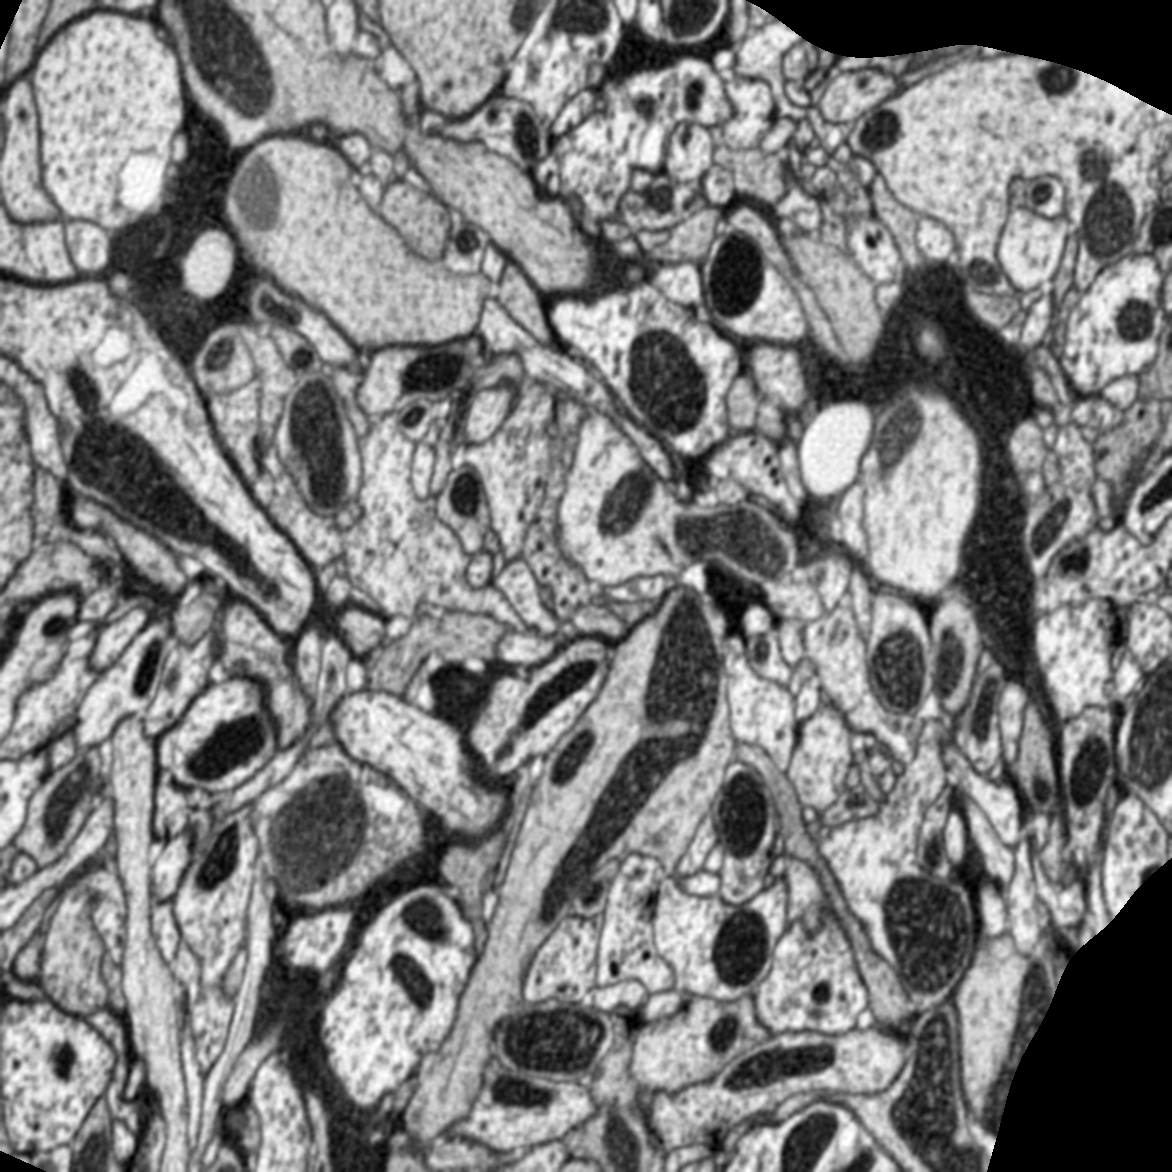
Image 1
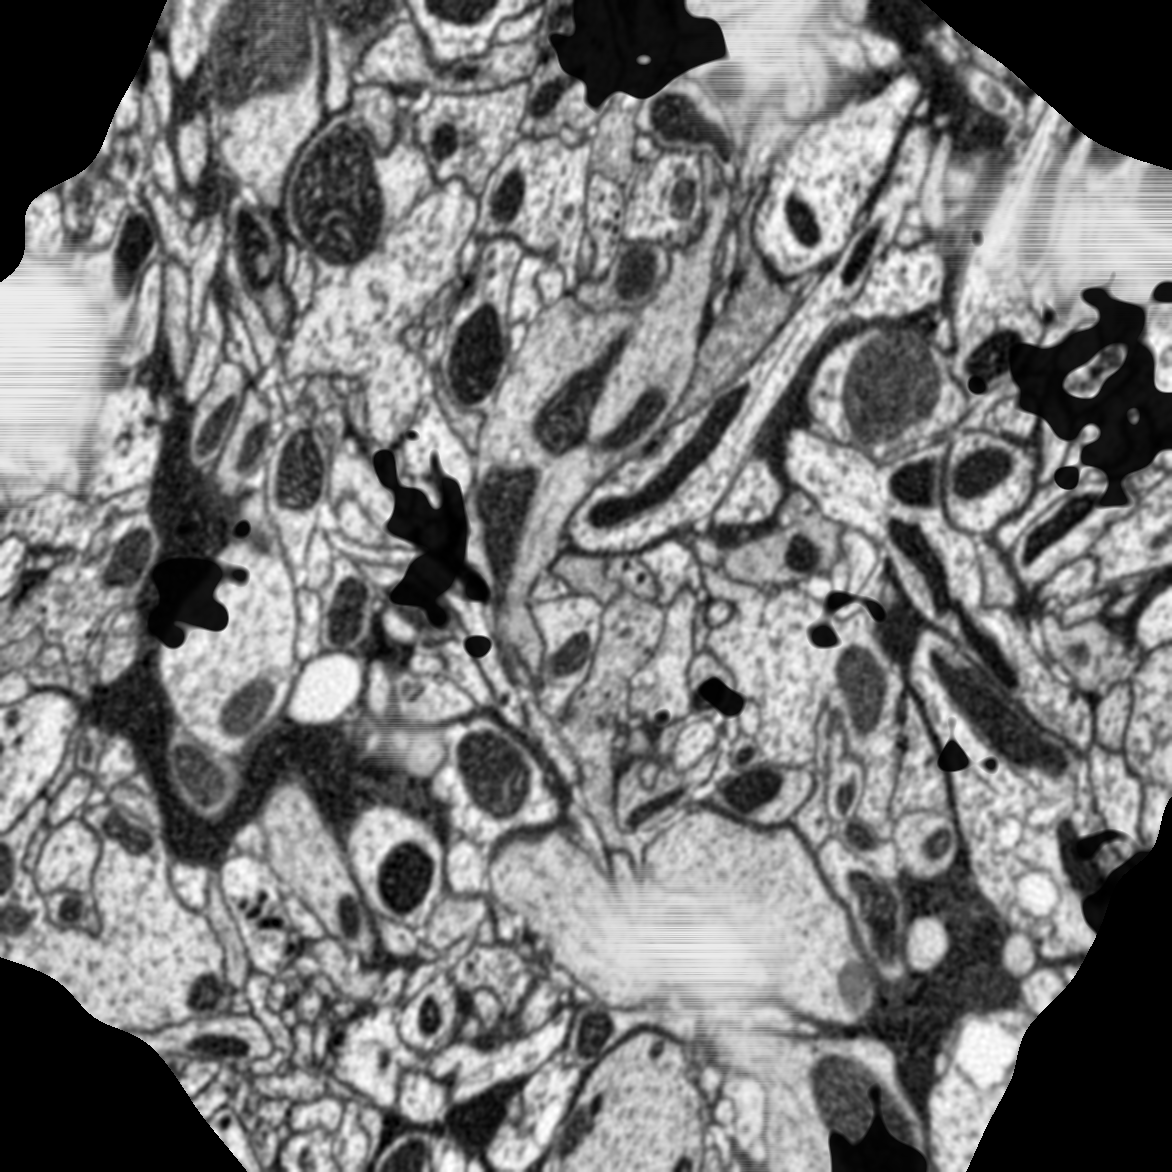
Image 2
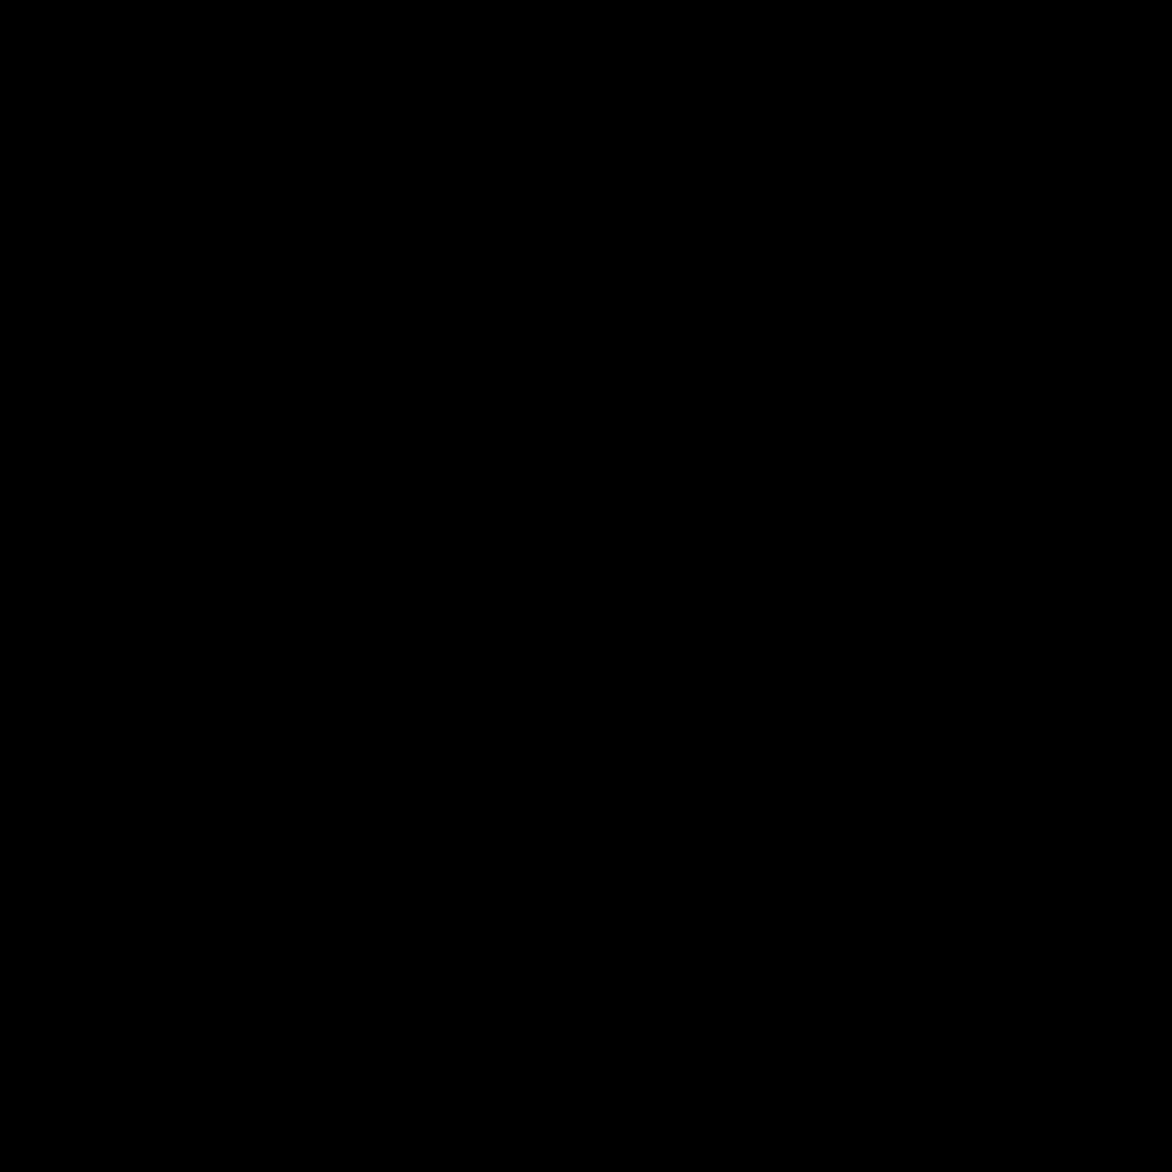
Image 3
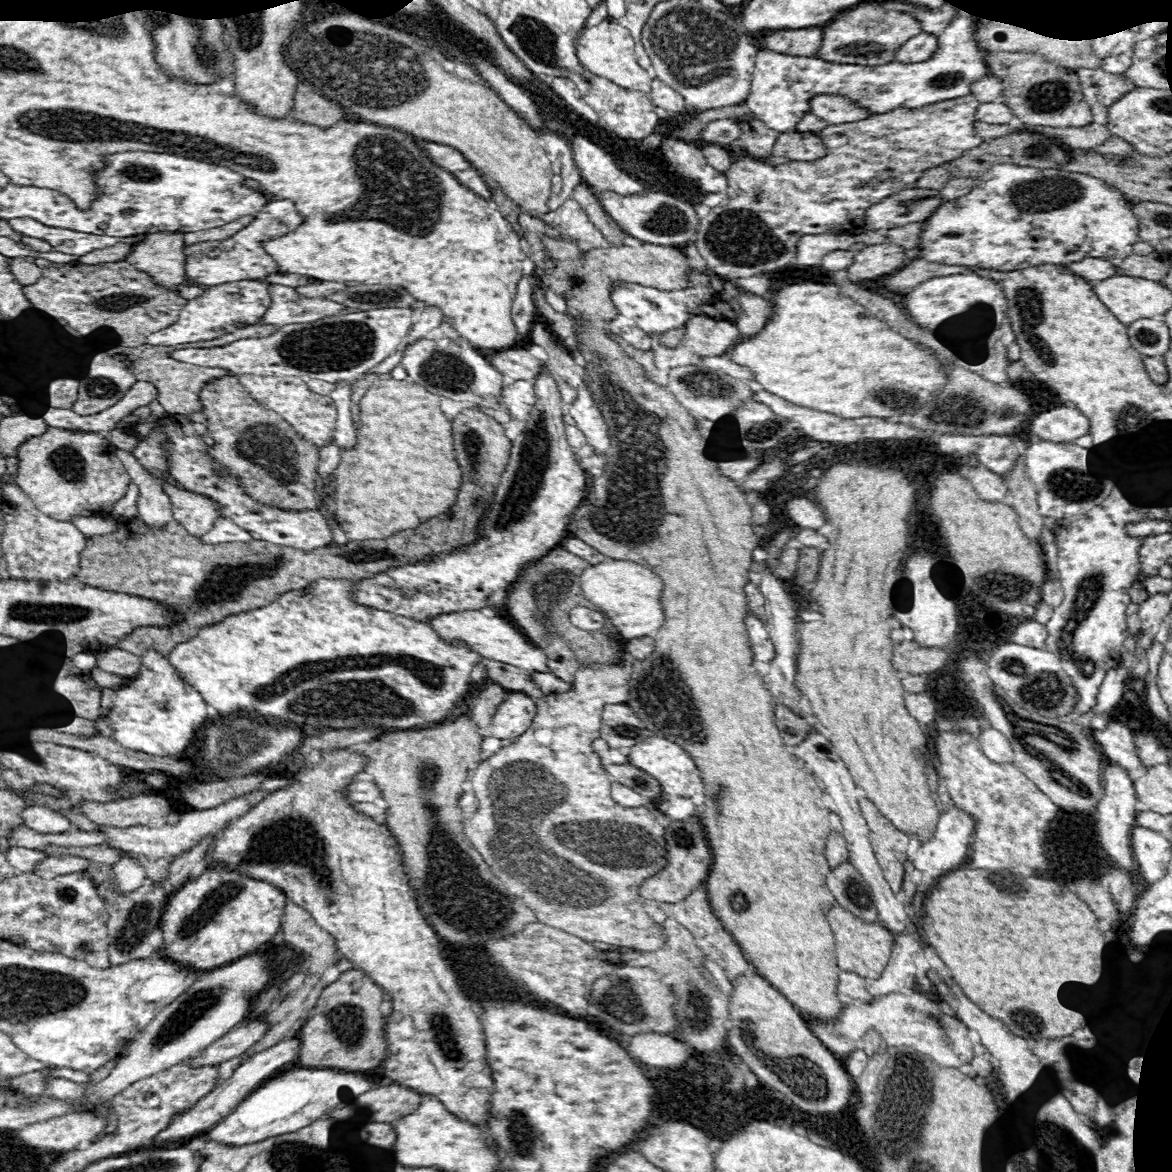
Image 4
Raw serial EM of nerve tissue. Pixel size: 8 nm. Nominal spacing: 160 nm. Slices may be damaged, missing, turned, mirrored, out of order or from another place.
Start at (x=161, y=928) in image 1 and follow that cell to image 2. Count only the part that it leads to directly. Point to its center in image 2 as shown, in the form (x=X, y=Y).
(x=1044, y=292)

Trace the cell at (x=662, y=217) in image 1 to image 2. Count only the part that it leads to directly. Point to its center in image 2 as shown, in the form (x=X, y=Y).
(x=496, y=966)

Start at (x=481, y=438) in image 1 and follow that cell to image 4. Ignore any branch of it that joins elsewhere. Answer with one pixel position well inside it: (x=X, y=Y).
(x=666, y=762)

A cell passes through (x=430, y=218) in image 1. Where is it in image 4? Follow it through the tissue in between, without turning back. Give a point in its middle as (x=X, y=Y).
(x=860, y=947)

